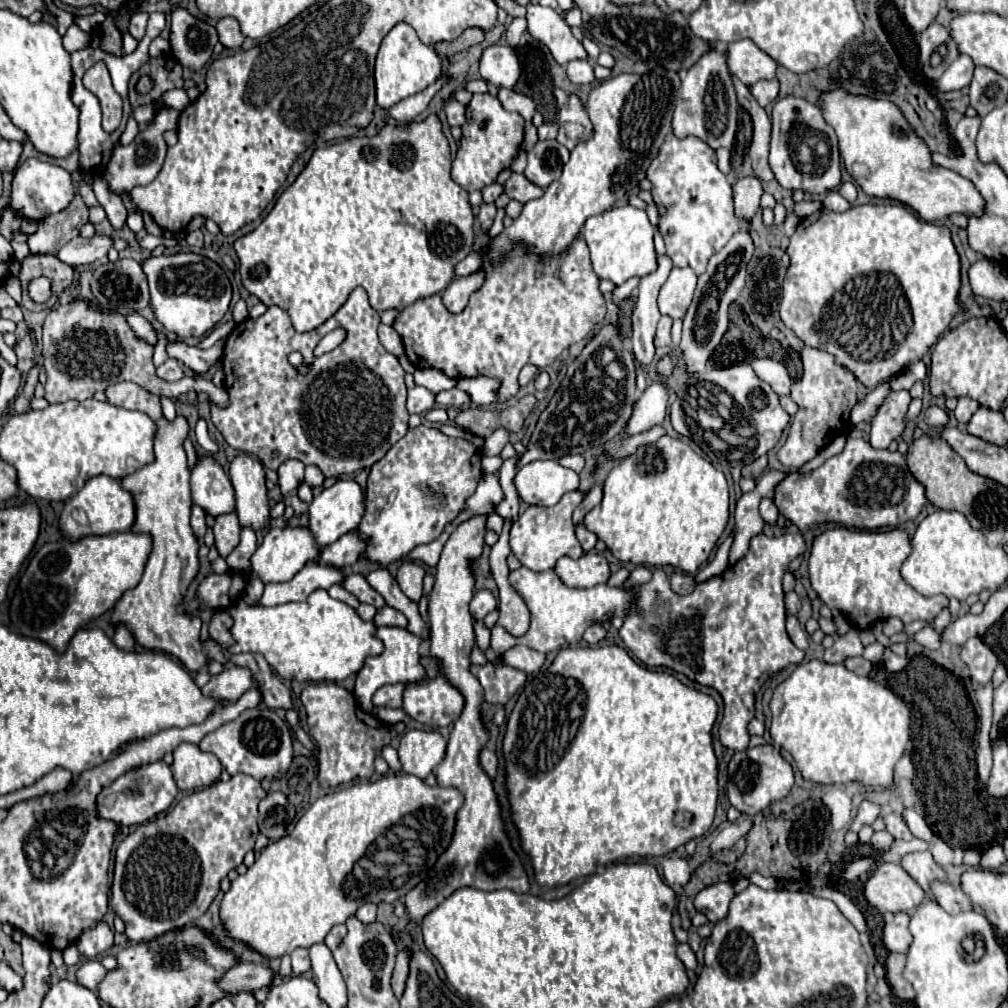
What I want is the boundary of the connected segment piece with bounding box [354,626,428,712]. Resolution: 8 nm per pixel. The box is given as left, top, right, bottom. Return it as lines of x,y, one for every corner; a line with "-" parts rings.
390,626
378,628
376,636
384,642
384,652
380,656
366,658
366,664
358,672
356,688
354,688
354,696
364,712
372,712
372,696
380,686
400,684
400,682
402,684
416,684
416,682
422,682
428,678
424,666
420,664
420,646
424,642
420,636
416,636
404,628
390,628

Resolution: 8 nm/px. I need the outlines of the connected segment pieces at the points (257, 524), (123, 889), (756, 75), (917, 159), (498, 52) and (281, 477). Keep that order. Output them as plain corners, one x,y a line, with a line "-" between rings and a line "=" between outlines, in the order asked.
238,454
230,464
230,480
236,492
236,514
240,518
240,524
244,528
252,528
254,532
264,530
270,524
270,506
268,506
268,490
266,490
266,478
264,468
258,460
250,458
248,454
=
238,774
226,782
218,780
204,790
188,794
164,818
156,818
154,822
138,826
120,842
116,850
116,870
110,904
116,916
124,920
126,936
130,940
152,940
162,932
192,924
208,910
208,906
220,892
222,878
226,878
230,870
238,868
246,852
254,848
254,840
258,836
258,802
264,796
266,792
252,776
=
738,40
728,46
728,68
742,84
752,86
758,80
772,80
776,76
776,62
760,50
752,40
=
846,90
822,94
826,122
838,134
840,156
854,182
876,198
892,198
910,206
926,222
938,222
952,214
982,216
984,198
976,186
954,170
932,164
928,146
910,130
896,104
868,96
852,96
=
504,44
484,48
480,56
480,76
498,88
512,88
520,78
520,64
514,48
=
286,460
278,466
278,486
282,494
298,488
304,482
304,464
300,460

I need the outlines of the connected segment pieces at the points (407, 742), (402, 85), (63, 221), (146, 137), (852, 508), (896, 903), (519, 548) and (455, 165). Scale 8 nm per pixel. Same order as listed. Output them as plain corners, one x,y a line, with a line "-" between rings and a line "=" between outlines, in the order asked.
408,730
398,746
402,770
426,778
444,758
446,740
438,730
=
400,22
382,40
382,46
380,46
380,52
376,58
376,68
374,68
376,102
380,108
388,110
394,104
398,104
400,100
404,100
416,92
422,92
440,74
442,74
442,68
440,68
440,58
438,58
436,50
426,46
424,42
420,42
420,38
412,26
=
80,196
58,214
44,218
38,230
28,238
27,244
34,254
56,254
66,242
78,236
80,228
88,222
88,208
=
162,108
156,114
156,118
142,132
138,132
138,136
130,144
120,146
120,148
114,150
114,156
112,156
112,160
110,160
108,168
106,168
104,178
108,180
110,188
116,194
130,192
136,184
146,186
146,184
150,184
158,176
158,172
160,172
162,164
164,164
164,158
166,158
166,148
168,148
166,142
164,142
164,132
178,126
178,116
180,116
180,110
=
848,438
844,452
832,456
810,476
792,472
776,488
774,504
780,514
800,530
812,530
834,522
846,528
898,528
914,520
928,502
924,486
910,474
906,458
900,452
876,450
862,438
=
880,864
864,886
866,900
880,912
912,912
928,896
898,864
=
576,488
564,494
564,498
554,508
528,506
526,512
520,514
520,518
512,524
512,530
510,530
510,548
512,548
512,554
522,562
522,566
526,566
532,572
546,572
546,570
552,570
556,566
556,560
562,556
580,558
584,554
572,524
572,512
584,498
586,498
586,492
=
474,94
468,104
468,114
466,124
462,126
464,136
452,162
452,180
472,192
496,182
498,174
510,166
522,146
524,120
516,112
506,112
498,98
492,98
490,94

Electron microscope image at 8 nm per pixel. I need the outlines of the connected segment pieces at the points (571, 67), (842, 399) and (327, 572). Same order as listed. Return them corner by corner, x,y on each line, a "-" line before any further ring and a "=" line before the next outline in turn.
572,60
566,66
566,74
574,84
590,84
594,82
594,70
590,60
=
804,346
800,358
804,362
804,374
790,388
790,398
798,404
798,412
792,418
784,446
778,450
778,460
792,470
812,460
824,446
830,444
830,440
834,440
838,434
846,430
850,410
856,404
856,386
858,386
854,376
846,372
846,368
838,368
834,364
834,356
830,356
828,352
=
308,562
292,580
280,584
266,584
260,604
262,606
280,606
286,602
302,602
318,588
330,588
344,582
346,574
334,566
322,566

